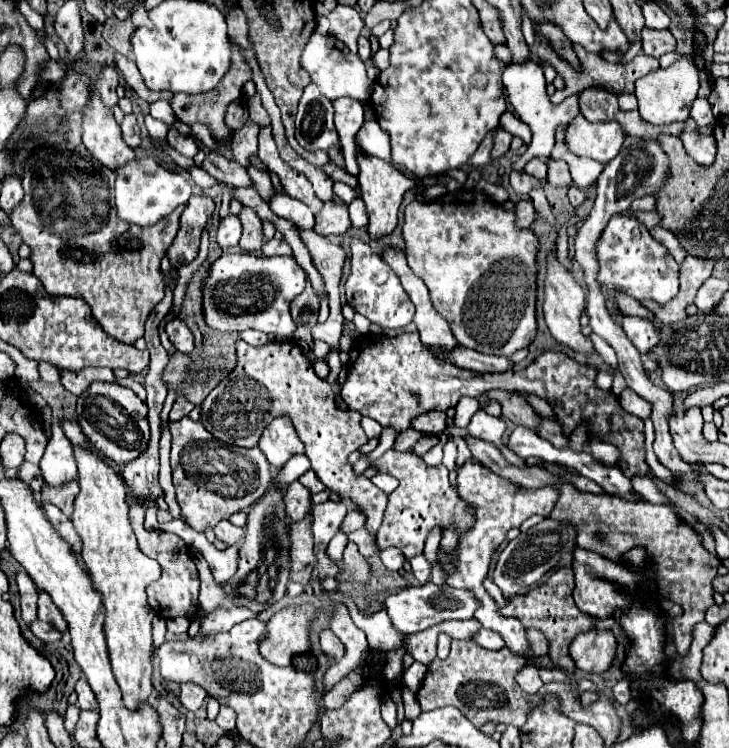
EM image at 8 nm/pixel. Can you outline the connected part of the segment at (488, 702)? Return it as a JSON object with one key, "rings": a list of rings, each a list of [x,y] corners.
{"rings":[[[452,640],[450,656],[446,660],[436,658],[428,666],[416,698],[422,710],[454,706],[478,728],[484,726],[484,722],[514,724],[516,728],[522,728],[526,712],[534,704],[538,704],[536,694],[526,694],[524,690],[520,690],[514,678],[524,666],[526,662],[520,662],[520,658],[516,658],[516,654],[512,654],[508,648],[486,650],[470,640]]]}

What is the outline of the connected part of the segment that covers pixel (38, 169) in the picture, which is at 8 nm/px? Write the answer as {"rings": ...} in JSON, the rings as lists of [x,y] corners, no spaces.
{"rings":[[[70,142],[52,148],[36,148],[32,158],[24,162],[22,186],[24,200],[20,206],[16,206],[16,210],[12,210],[10,222],[22,236],[22,242],[30,246],[30,262],[34,266],[32,272],[36,278],[52,296],[74,296],[86,300],[92,316],[108,336],[134,346],[134,342],[144,336],[144,322],[150,310],[164,298],[160,260],[176,236],[178,220],[186,206],[178,206],[172,214],[168,214],[168,218],[162,218],[150,228],[138,228],[122,222],[116,216],[116,208],[112,206],[114,172],[102,162],[96,162],[96,158],[92,158],[82,144],[74,146]]]}

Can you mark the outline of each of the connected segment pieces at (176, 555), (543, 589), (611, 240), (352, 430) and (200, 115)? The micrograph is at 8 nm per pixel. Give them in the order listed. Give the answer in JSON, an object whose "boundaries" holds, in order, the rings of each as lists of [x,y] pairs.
{"boundaries":[[[[130,502],[130,522],[134,528],[134,534],[138,538],[138,546],[140,550],[158,560],[162,566],[162,576],[158,582],[148,586],[148,604],[150,608],[162,616],[162,618],[174,618],[174,616],[184,616],[188,620],[194,618],[198,606],[198,590],[200,590],[200,580],[198,580],[198,568],[194,564],[194,558],[188,550],[188,546],[184,544],[184,540],[180,540],[176,534],[170,532],[160,532],[160,530],[146,530],[144,528],[144,508],[136,502]]],[[[558,568],[544,584],[540,584],[538,588],[532,588],[524,594],[518,594],[516,598],[512,598],[502,610],[500,614],[504,616],[514,616],[518,618],[520,622],[524,622],[524,626],[530,628],[536,628],[540,630],[548,644],[550,644],[550,652],[548,652],[548,658],[560,666],[560,670],[564,670],[566,674],[570,674],[568,670],[576,670],[570,656],[568,656],[568,646],[570,642],[582,634],[584,630],[590,630],[594,626],[594,618],[580,612],[572,600],[572,590],[574,590],[574,572],[572,568]]],[[[612,216],[604,234],[600,234],[600,242],[596,242],[596,258],[600,258],[600,286],[606,288],[608,298],[612,302],[612,314],[618,312],[616,296],[628,294],[640,300],[656,300],[658,304],[670,302],[678,294],[678,270],[680,266],[672,258],[672,254],[652,238],[646,226],[636,222],[630,216]]],[[[246,342],[236,344],[238,364],[202,402],[200,422],[220,442],[254,448],[260,440],[260,432],[272,418],[288,416],[306,446],[312,470],[316,476],[342,498],[350,498],[356,508],[366,514],[368,532],[376,534],[386,508],[386,494],[378,490],[366,476],[356,476],[348,464],[348,454],[368,442],[360,420],[362,416],[352,410],[342,410],[338,404],[340,382],[326,382],[316,378],[310,360],[298,342],[268,342],[260,348],[252,348]]],[[[232,42],[232,66],[228,68],[228,74],[224,74],[224,78],[218,82],[218,86],[210,92],[204,92],[204,94],[174,94],[174,98],[170,102],[172,110],[180,122],[184,122],[184,124],[190,124],[190,122],[208,124],[214,138],[230,140],[232,130],[228,130],[224,124],[224,112],[226,112],[230,102],[234,102],[236,98],[242,96],[240,90],[250,78],[252,78],[252,68],[244,60],[244,50],[240,50],[240,46],[236,46],[236,42]]]]}

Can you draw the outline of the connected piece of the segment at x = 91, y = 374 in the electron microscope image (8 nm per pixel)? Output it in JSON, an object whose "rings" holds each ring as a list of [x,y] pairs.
{"rings":[[[86,368],[86,370],[80,370],[78,374],[60,370],[60,374],[62,374],[62,386],[76,396],[88,388],[88,382],[94,382],[94,380],[112,382],[114,380],[114,372],[110,368]]]}

